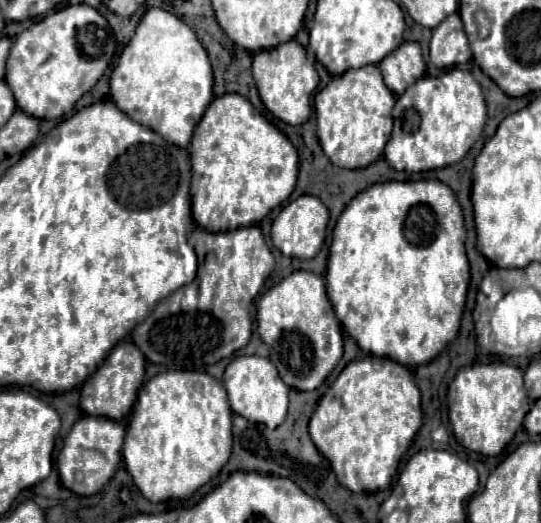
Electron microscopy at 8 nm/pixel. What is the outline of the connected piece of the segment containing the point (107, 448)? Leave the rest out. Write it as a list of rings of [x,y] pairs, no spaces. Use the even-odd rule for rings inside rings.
[[[82,417],[70,429],[64,447],[58,455],[58,473],[60,481],[66,489],[78,495],[92,495],[100,491],[114,475],[118,463],[121,462],[122,441],[124,441],[124,425],[119,421],[104,417]]]

